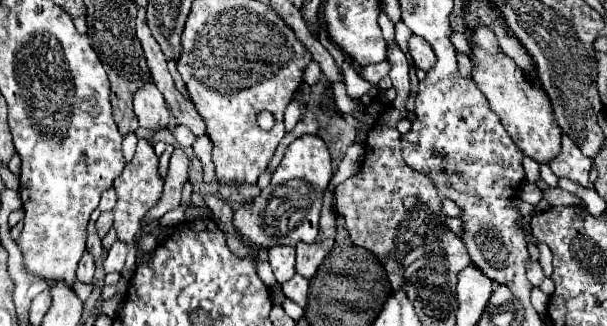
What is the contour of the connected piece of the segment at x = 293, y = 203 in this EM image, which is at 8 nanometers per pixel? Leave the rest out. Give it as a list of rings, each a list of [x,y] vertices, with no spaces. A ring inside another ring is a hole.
[[[302,135],[286,149],[282,163],[270,179],[270,185],[264,187],[256,199],[242,205],[234,217],[264,217],[266,249],[274,245],[296,245],[298,241],[314,243],[318,235],[322,191],[328,187],[330,179],[332,161],[324,141],[318,135]]]

